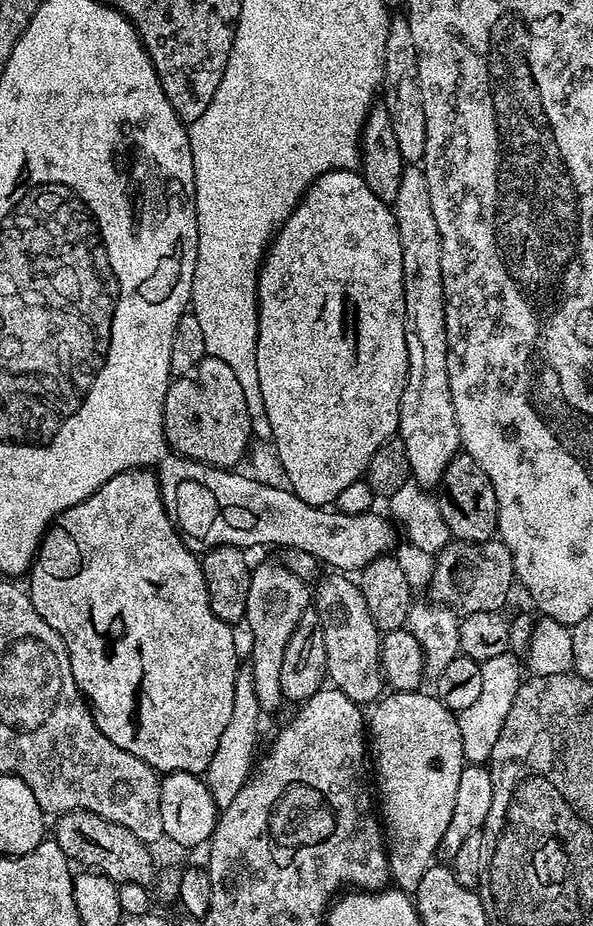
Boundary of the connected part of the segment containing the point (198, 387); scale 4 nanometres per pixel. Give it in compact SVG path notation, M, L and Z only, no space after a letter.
M213 356L206 357L208 364L198 368L200 376L195 376L196 380L182 376L184 384L178 384L173 379L171 382L176 388L169 383L163 402L164 434L172 432L176 424L188 424L188 428L192 428L192 436L244 436L244 442L250 446L254 434L252 416L246 406L242 386L226 362Z

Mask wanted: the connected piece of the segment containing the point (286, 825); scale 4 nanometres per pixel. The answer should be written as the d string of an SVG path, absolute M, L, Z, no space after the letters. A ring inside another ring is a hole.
M304 772L300 776L304 780L288 782L286 788L280 788L280 796L276 800L264 804L268 848L318 848L320 844L332 844L334 840L346 838L338 834L340 812L332 802L332 792L326 788L326 784L310 782Z

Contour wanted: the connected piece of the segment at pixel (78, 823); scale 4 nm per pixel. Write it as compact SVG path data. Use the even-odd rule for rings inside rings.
M76 811L63 813L57 820L54 839L56 844L69 858L73 865L89 872L97 872L110 878L115 884L151 885L151 880L158 872L158 865L149 845L135 837L130 830L118 823L103 819L93 812Z

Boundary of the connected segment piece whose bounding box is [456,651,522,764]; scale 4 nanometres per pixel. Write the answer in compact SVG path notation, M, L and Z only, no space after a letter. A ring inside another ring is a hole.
M511 651L503 652L502 654L498 654L498 658L490 658L489 660L483 661L481 663L480 669L482 670L482 691L478 694L478 699L474 701L471 706L466 706L466 710L462 710L458 714L458 719L456 721L456 725L458 726L458 730L460 731L460 737L462 738L462 750L464 751L464 759L467 763L470 764L484 764L485 762L491 761L492 751L494 750L494 742L498 742L498 734L502 730L502 722L506 722L506 714L510 714L510 706L514 706L514 694L518 694L518 690L520 689L520 685L522 683L522 675L520 676L520 666L522 670L522 664L520 664L516 660L517 657L513 655Z

